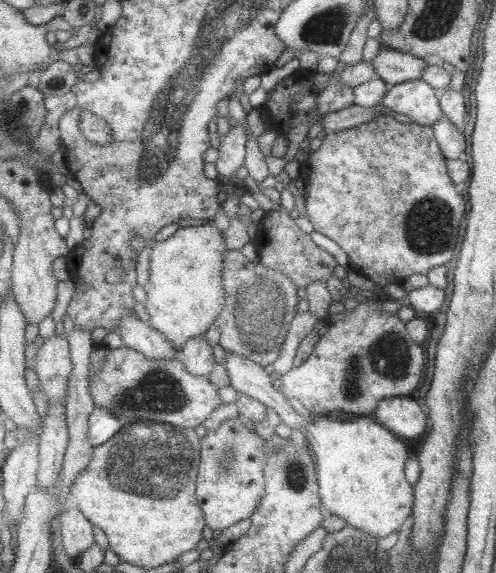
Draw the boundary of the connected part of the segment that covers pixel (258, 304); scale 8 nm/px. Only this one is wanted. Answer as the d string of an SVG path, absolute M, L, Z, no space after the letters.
M241 250L226 252L225 277L227 279L226 307L216 323L222 332L220 344L225 348L225 351L246 356L257 362L258 365L265 366L267 363L274 363L274 360L280 357L282 344L291 321L298 314L297 303L301 301L296 294L298 287L287 275L270 266L264 267L260 260L250 261L250 257L246 257L246 253L242 253Z

